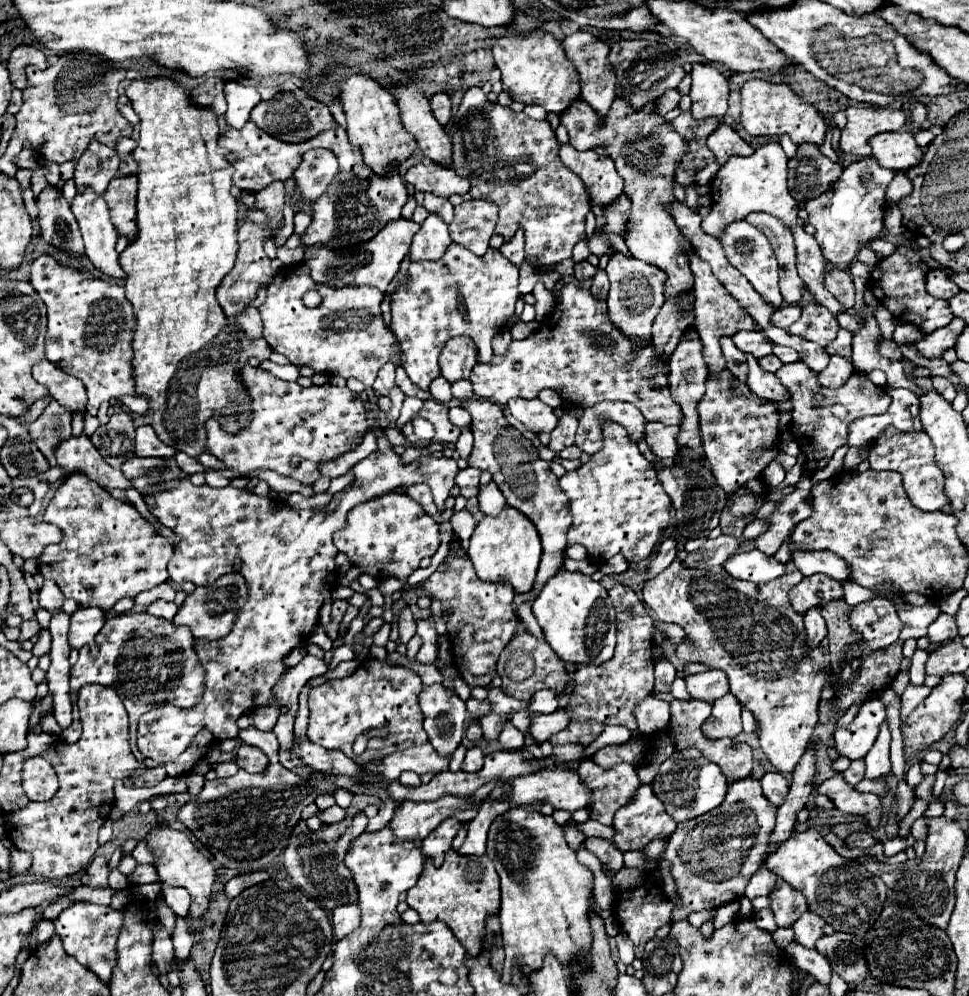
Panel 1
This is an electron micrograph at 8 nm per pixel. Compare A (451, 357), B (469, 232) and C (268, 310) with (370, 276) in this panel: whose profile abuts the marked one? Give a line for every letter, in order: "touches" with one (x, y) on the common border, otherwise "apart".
A: apart
B: apart
C: touches (339, 287)

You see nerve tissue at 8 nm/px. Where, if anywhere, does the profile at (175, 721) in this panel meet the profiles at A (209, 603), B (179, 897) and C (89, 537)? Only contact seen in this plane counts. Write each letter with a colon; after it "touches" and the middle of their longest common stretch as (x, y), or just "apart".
A: touches (236, 617)
B: apart
C: touches (169, 560)

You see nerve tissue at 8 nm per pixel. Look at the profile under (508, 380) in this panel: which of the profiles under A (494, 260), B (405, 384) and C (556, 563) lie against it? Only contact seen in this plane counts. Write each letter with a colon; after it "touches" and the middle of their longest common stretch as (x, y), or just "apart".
A: touches (486, 361)
B: apart
C: touches (489, 400)

